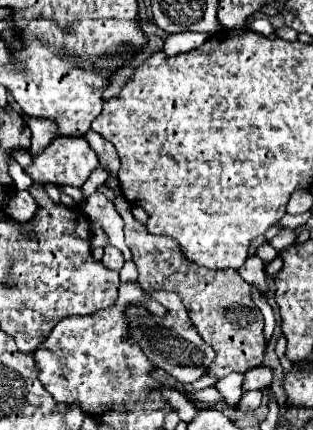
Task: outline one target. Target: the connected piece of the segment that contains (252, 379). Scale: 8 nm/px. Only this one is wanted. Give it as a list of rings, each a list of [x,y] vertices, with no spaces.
[[[259,365],[251,371],[247,371],[245,375],[245,381],[243,381],[243,391],[249,391],[249,389],[265,389],[269,387],[273,381],[273,369],[271,367],[265,367],[265,365]]]

